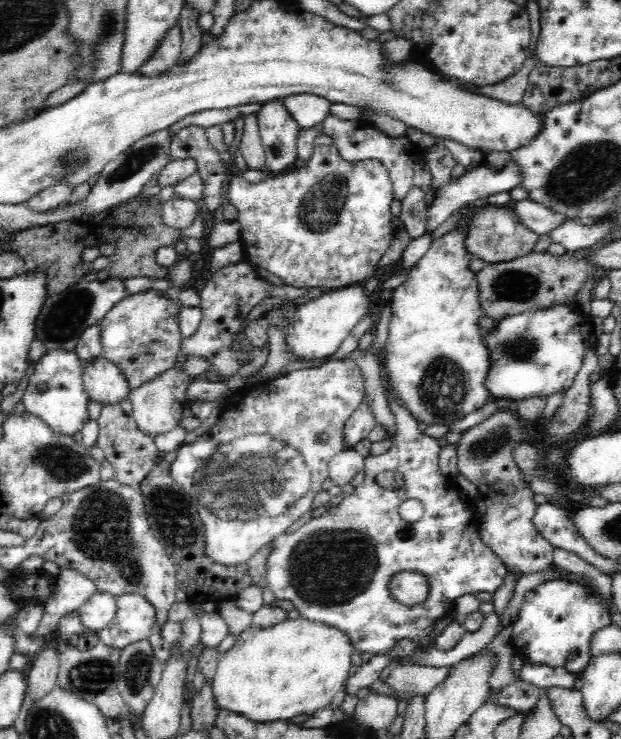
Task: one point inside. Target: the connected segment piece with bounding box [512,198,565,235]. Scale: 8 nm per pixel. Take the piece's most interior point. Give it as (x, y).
(534, 216)

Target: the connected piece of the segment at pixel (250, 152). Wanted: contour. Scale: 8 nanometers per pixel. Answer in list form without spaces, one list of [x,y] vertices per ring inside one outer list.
[[[254,113],[244,116],[241,120],[243,133],[239,150],[250,170],[265,170],[265,150],[258,127],[258,117]]]

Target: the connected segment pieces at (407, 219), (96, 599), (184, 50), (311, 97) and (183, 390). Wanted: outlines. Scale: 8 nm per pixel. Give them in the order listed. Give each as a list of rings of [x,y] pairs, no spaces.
[[[412,187],[401,200],[401,211],[398,216],[402,230],[413,238],[420,238],[426,234],[427,204],[424,191]]]
[[[100,592],[76,611],[85,634],[99,634],[116,614],[115,596],[109,592]]]
[[[183,7],[179,18],[179,27],[181,28],[180,54],[177,64],[184,66],[189,63],[201,48],[202,31],[198,29],[198,13],[194,13],[192,9]]]
[[[316,94],[288,95],[281,102],[300,129],[314,128],[330,115],[331,102]]]
[[[177,360],[172,369],[165,371],[164,374],[156,374],[150,383],[131,390],[129,400],[137,427],[140,428],[141,432],[154,437],[166,434],[169,430],[178,427],[183,416],[183,409],[190,404],[188,386],[192,382],[202,379],[202,376],[187,374],[184,365],[178,365]]]

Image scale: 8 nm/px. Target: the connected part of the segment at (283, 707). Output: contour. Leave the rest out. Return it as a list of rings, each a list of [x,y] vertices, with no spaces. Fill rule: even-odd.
[[[298,617],[273,627],[252,625],[236,635],[234,646],[221,654],[212,682],[219,710],[238,713],[254,722],[314,714],[330,704],[350,676],[354,646],[345,632],[332,626]]]

